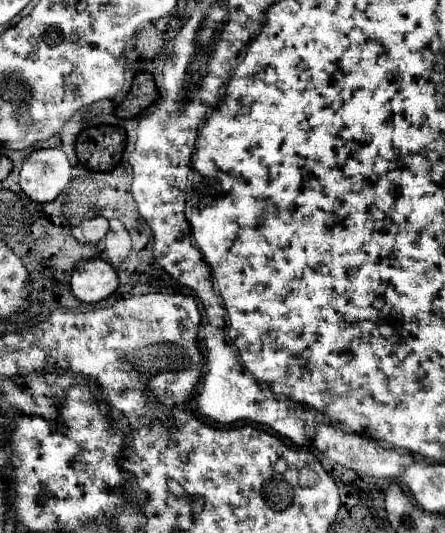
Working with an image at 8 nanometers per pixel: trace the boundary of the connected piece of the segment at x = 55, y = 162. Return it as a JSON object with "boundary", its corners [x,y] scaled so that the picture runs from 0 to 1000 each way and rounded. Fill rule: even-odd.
{"boundary":[[[81,280],[45,317],[45,351],[81,381],[121,377],[157,340],[157,306],[139,280]]]}

